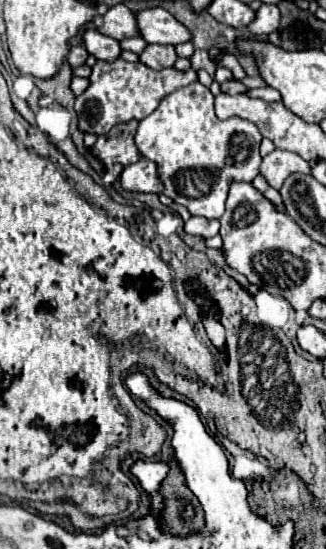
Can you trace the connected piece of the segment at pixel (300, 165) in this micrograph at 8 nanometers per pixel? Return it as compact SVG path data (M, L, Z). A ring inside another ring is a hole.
M274 149L270 155L266 155L260 163L260 175L268 181L270 187L280 189L282 183L292 175L292 173L310 173L310 165L296 153L292 151L282 151Z

